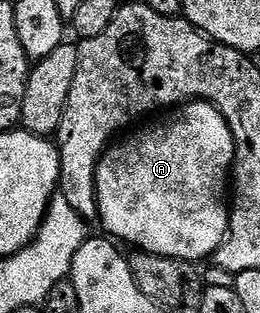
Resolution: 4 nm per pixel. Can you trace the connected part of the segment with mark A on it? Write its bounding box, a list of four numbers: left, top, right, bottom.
[97,100,237,262]

